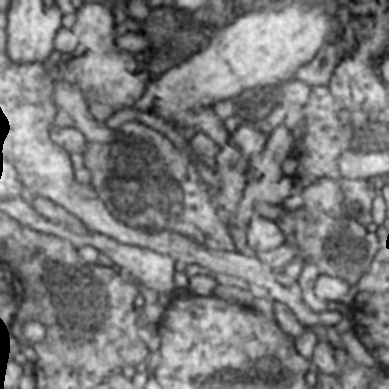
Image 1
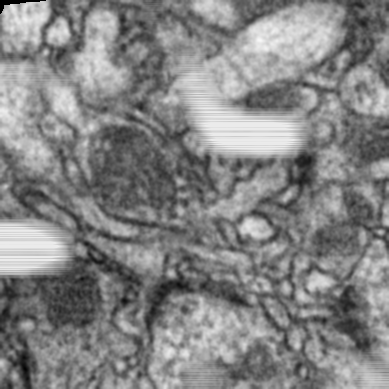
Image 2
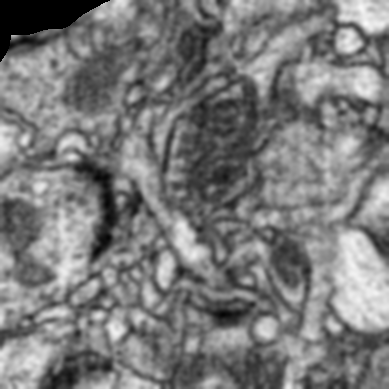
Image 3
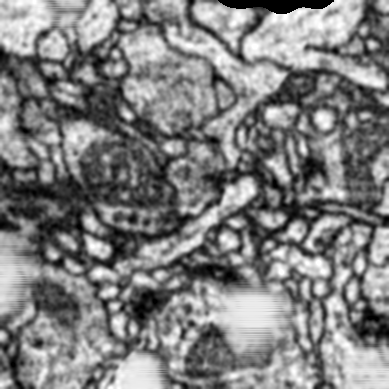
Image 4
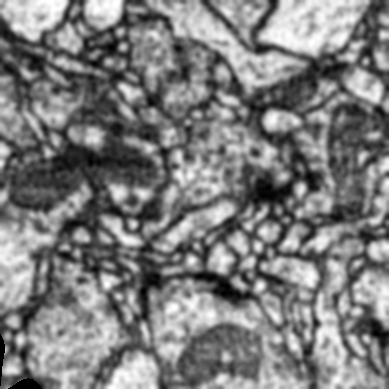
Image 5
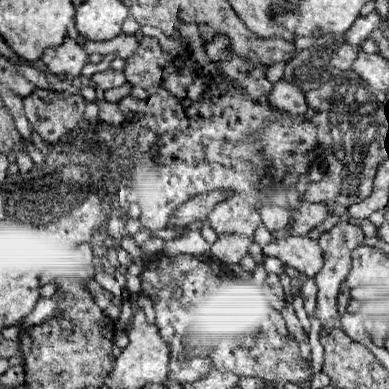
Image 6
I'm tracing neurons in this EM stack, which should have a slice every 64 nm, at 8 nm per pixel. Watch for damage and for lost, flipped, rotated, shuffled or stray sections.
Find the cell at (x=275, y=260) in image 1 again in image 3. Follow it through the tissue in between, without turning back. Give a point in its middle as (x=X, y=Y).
(x=149, y=296)

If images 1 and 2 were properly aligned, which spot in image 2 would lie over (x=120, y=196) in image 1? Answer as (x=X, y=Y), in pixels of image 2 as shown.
(x=111, y=191)

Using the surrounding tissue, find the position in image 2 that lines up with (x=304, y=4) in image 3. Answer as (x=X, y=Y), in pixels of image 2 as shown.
(x=21, y=76)

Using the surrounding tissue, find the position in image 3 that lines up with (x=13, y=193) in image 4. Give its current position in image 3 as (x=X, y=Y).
(x=203, y=32)

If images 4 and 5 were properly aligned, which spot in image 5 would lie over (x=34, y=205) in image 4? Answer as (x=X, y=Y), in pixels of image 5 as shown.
(x=41, y=194)

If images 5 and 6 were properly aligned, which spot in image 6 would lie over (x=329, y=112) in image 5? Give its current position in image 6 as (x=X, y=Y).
(x=332, y=96)

